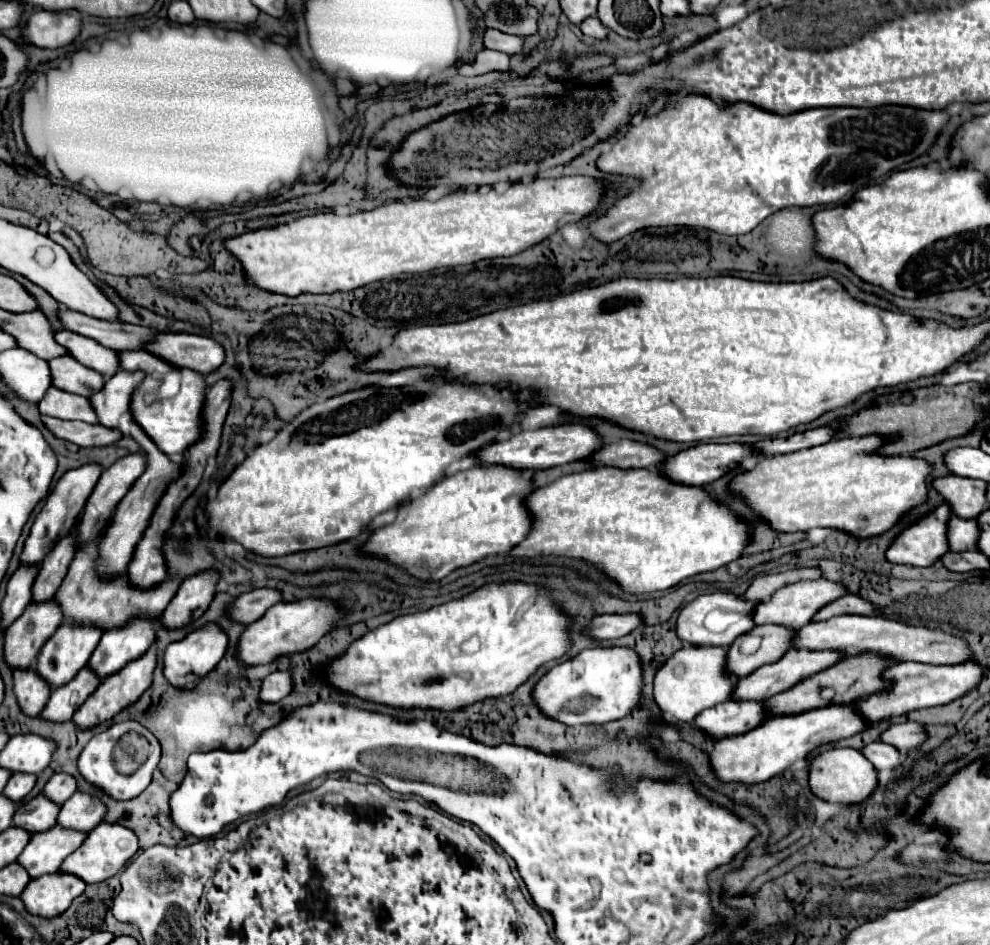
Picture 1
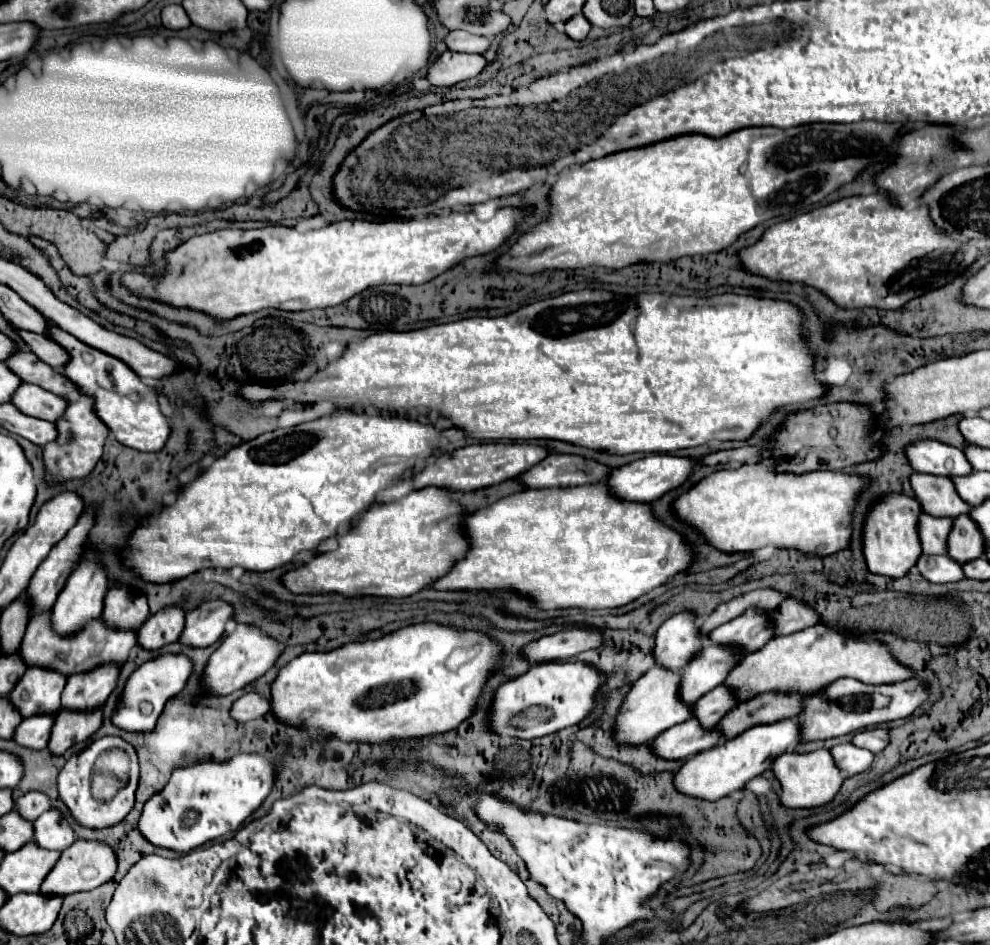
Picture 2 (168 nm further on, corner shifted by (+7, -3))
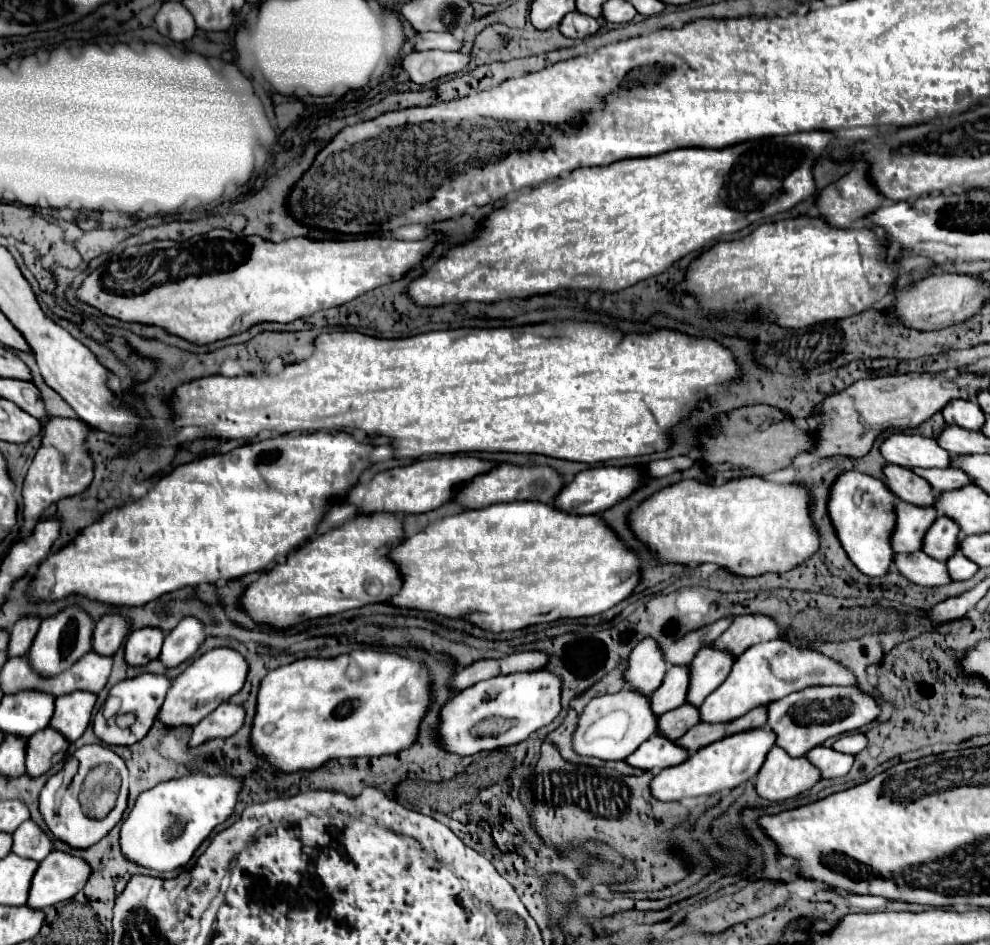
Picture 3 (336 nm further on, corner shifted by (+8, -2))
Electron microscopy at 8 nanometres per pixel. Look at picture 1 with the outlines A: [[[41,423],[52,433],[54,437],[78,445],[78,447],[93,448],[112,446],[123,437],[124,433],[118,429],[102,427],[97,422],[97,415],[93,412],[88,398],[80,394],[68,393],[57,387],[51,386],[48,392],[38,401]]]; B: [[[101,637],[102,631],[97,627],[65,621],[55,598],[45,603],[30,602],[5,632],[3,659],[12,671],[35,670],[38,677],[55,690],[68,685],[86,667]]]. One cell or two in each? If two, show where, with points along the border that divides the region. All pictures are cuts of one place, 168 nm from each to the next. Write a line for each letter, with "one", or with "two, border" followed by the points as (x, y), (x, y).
A: two, border (41, 415), (47, 414), (58, 418), (83, 420), (97, 424)
B: two, border (64, 620), (40, 648), (33, 666), (34, 669)

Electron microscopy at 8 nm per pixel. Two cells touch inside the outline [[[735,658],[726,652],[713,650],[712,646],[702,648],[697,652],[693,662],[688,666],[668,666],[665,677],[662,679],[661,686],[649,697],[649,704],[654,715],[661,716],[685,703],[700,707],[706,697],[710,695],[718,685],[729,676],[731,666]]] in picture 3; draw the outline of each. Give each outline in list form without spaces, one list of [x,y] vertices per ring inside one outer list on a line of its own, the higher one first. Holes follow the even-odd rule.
[[[712,646],[700,649],[688,665],[689,686],[686,687],[685,703],[700,707],[706,697],[729,676],[734,661],[732,655],[713,650]]]
[[[668,666],[661,686],[649,697],[654,715],[661,716],[684,705],[687,686],[689,686],[688,666]]]

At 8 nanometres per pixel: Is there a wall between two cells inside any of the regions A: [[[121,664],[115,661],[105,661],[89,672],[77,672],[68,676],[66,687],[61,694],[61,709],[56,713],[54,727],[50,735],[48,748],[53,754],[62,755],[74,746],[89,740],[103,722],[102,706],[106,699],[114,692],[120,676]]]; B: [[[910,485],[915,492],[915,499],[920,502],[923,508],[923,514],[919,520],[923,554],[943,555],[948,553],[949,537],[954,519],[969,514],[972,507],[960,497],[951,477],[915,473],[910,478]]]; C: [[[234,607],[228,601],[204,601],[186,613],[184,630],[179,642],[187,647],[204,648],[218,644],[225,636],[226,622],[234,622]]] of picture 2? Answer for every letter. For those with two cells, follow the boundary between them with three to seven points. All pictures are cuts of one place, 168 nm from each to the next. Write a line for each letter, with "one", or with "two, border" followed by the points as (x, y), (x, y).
A: two, border (101, 707), (94, 707), (88, 710), (61, 708)
B: two, border (923, 513), (946, 516), (953, 519)
C: one

